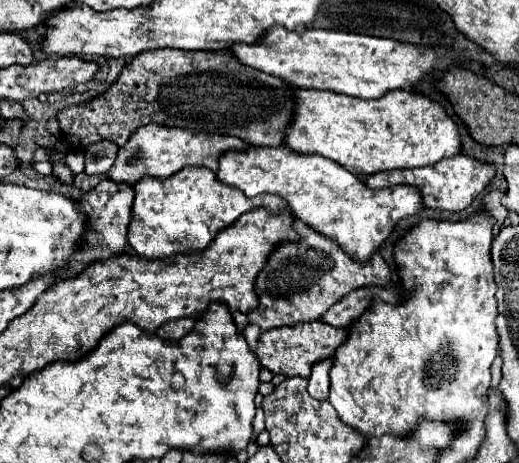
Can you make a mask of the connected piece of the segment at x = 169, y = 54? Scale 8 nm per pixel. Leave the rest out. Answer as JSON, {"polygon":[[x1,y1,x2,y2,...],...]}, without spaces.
{"polygon":[[157,49,129,59,105,93,87,103,61,109,57,119,61,137,73,151,85,151,101,139,121,147,135,129,147,123,233,135,249,145,277,147,283,145,293,105,293,89,287,83,241,65,227,51]]}

